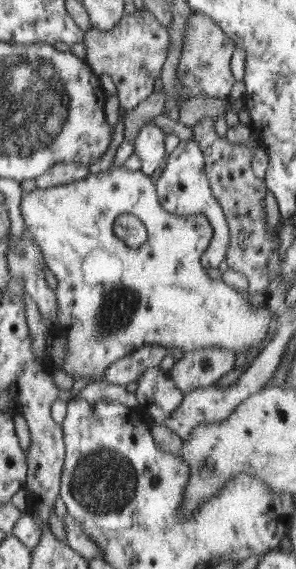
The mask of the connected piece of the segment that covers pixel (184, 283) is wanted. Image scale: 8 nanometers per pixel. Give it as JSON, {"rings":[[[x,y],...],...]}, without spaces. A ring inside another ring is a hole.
{"rings":[[[112,165],[103,172],[90,174],[88,178],[83,178],[80,181],[74,181],[70,184],[50,187],[47,189],[35,189],[32,192],[24,192],[21,196],[20,210],[22,218],[25,222],[25,230],[28,230],[33,235],[34,242],[41,247],[42,254],[45,255],[45,264],[52,270],[57,278],[58,284],[55,294],[57,295],[58,303],[58,318],[57,322],[66,325],[67,354],[62,362],[61,369],[66,374],[72,374],[76,381],[83,376],[89,376],[90,382],[103,380],[105,370],[108,369],[113,362],[120,361],[121,358],[128,356],[130,352],[136,349],[142,349],[146,345],[162,345],[164,347],[172,347],[174,351],[181,352],[198,350],[206,347],[220,347],[232,349],[234,352],[248,352],[249,348],[255,347],[265,338],[266,334],[272,328],[272,320],[276,318],[269,309],[268,303],[261,309],[252,309],[249,302],[254,299],[248,292],[238,293],[236,289],[231,288],[222,280],[213,280],[208,277],[206,268],[200,267],[200,253],[209,248],[210,241],[213,239],[213,228],[210,226],[209,219],[203,214],[195,214],[188,216],[180,216],[172,214],[162,206],[160,197],[157,194],[157,185],[150,179],[150,175],[144,174],[141,170],[133,171],[122,167]],[[131,212],[134,213],[146,227],[148,241],[142,246],[136,248],[130,247],[126,242],[122,242],[120,238],[116,238],[113,232],[113,224],[119,213]]]}

